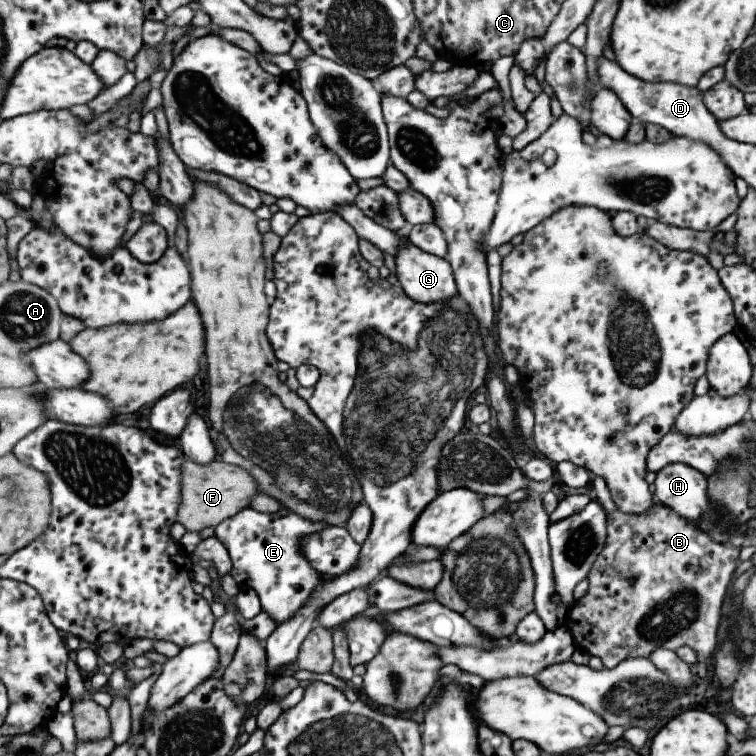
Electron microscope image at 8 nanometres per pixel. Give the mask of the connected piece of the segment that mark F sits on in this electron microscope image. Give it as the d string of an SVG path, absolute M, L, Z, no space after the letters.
M185 457L182 462L182 486L180 486L180 508L176 512L176 522L188 532L198 532L205 528L218 527L233 518L240 510L248 507L250 500L258 493L256 480L244 468L223 462L217 457L210 464L196 464Z

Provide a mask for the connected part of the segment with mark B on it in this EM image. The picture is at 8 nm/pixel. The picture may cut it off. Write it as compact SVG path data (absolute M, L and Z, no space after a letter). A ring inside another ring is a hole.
M659 502L654 503L652 510L646 510L642 514L625 514L624 512L616 510L607 518L607 538L604 548L598 556L593 568L590 570L587 577L590 587L583 598L577 600L572 606L569 613L567 630L574 638L574 647L580 651L588 653L590 656L600 658L606 669L616 668L622 660L626 658L650 658L650 652L654 652L656 648L662 647L666 650L676 650L681 646L689 646L698 655L698 661L702 659L709 659L714 656L717 647L720 644L720 637L723 630L723 615L722 604L724 604L724 596L729 592L730 582L737 569L736 561L739 558L739 550L729 546L724 541L711 540L704 531L693 521L684 519L684 516L676 514L672 508L664 506ZM630 578L636 578L634 584L630 584Z

